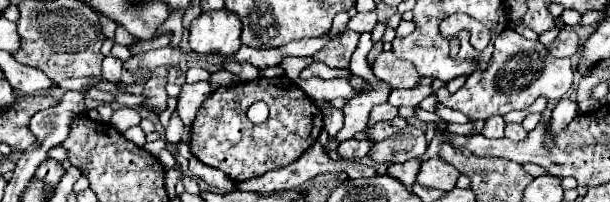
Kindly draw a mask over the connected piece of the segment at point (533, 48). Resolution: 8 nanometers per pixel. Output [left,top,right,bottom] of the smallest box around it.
[435,30,573,120]

